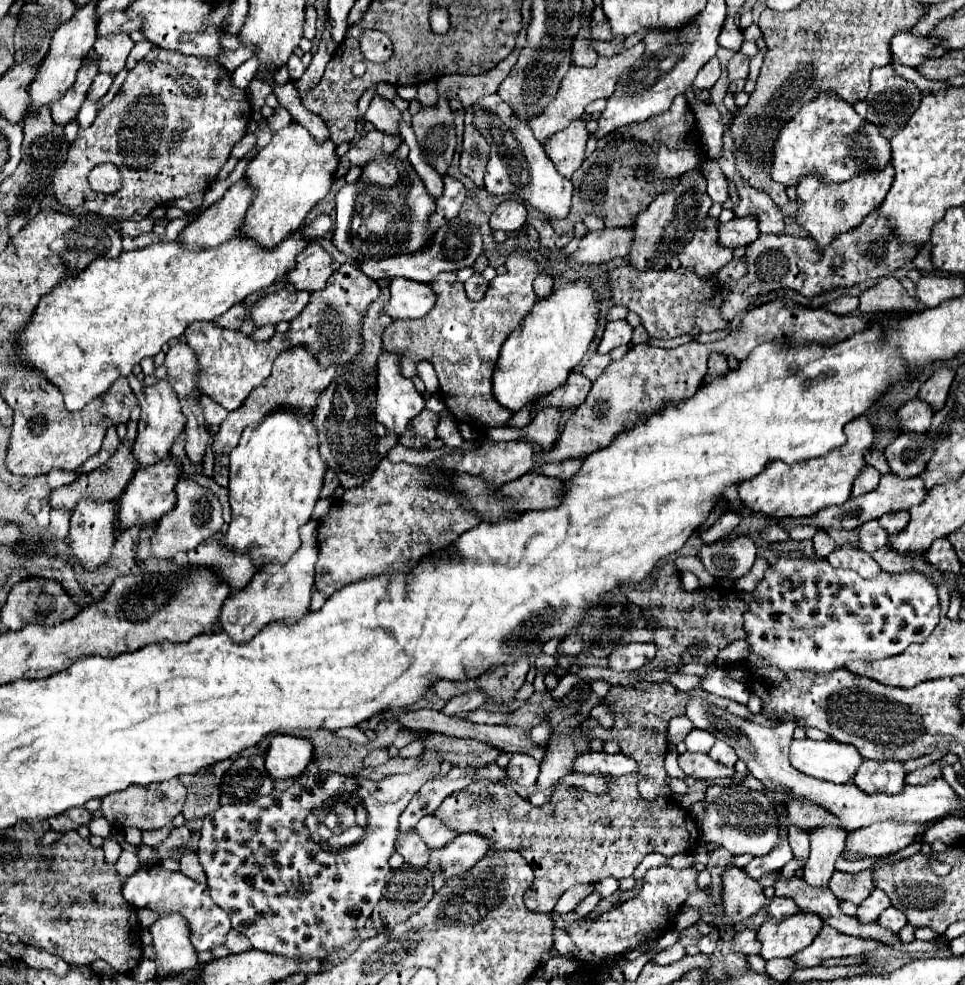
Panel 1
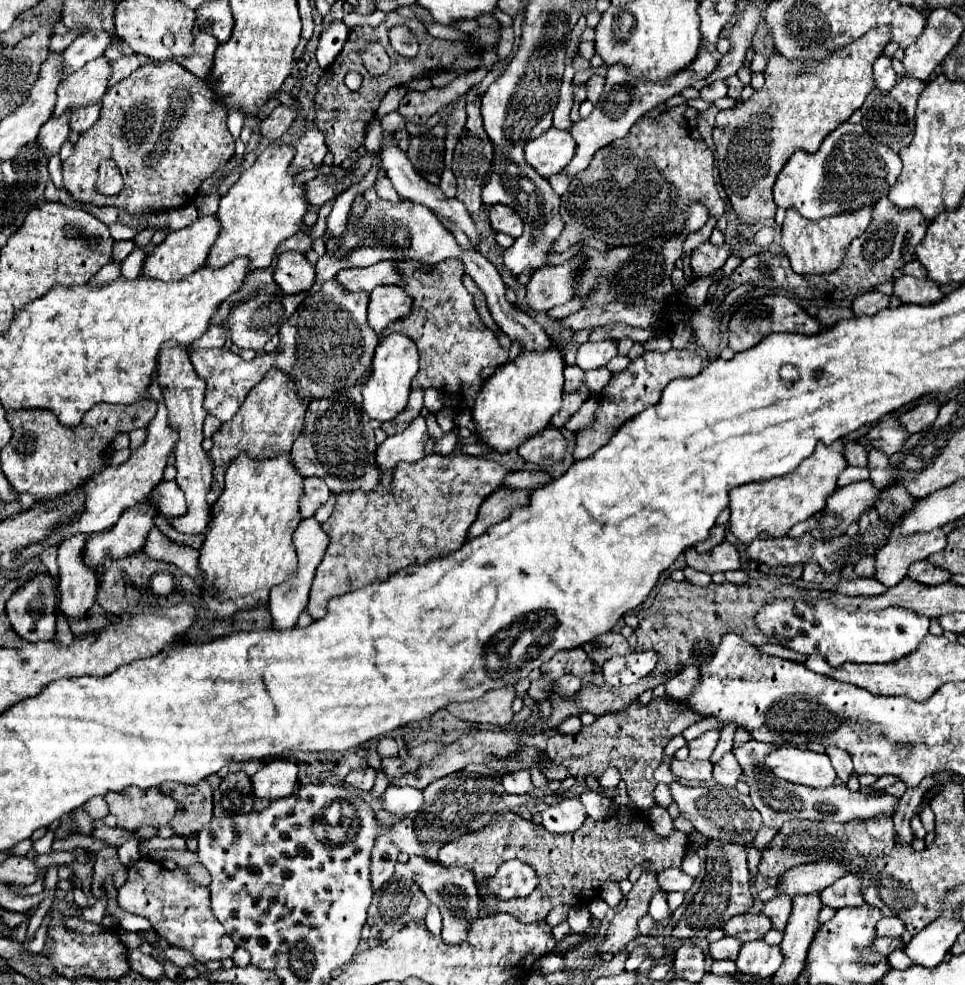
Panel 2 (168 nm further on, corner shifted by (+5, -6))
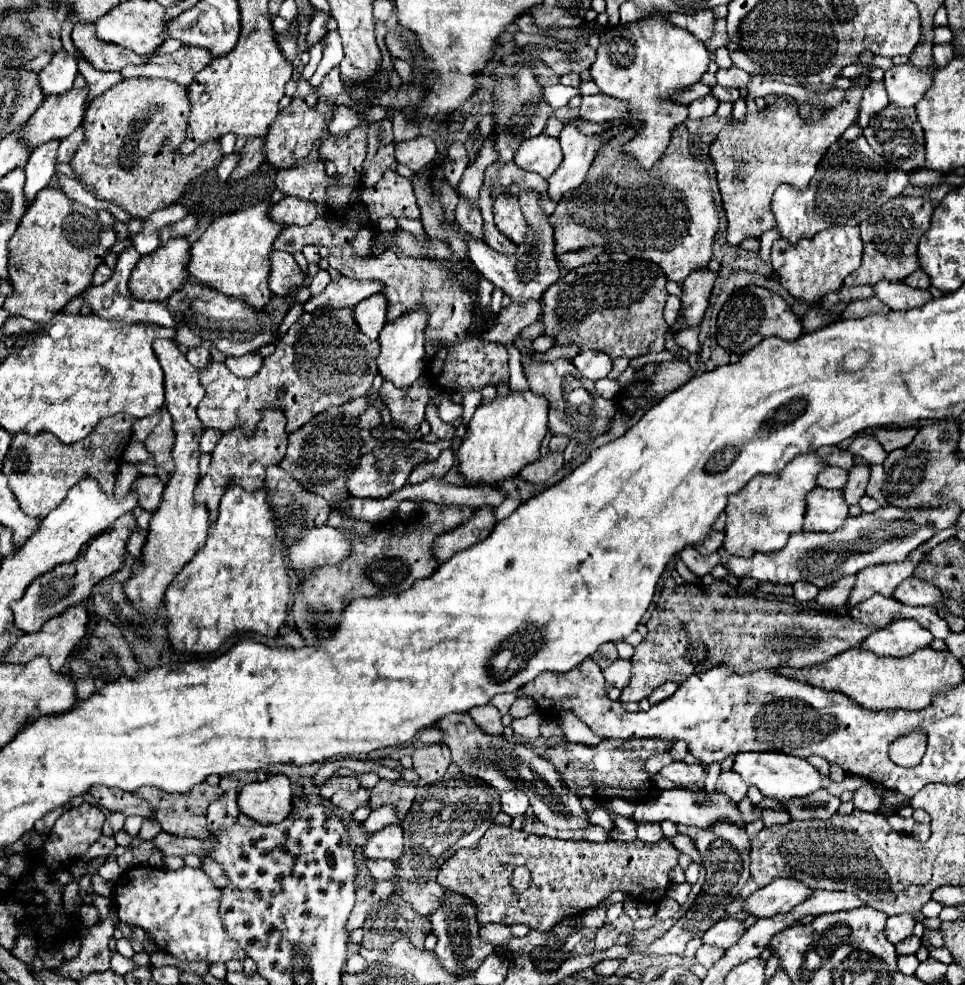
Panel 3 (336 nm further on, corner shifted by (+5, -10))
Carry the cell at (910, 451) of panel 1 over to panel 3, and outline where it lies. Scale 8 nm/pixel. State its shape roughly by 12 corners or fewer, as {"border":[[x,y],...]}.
{"border":[[853,466],[841,492],[849,506],[859,502],[869,482],[867,466]]}

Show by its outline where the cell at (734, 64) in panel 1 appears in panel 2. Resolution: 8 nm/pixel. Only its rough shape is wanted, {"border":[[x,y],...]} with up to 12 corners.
{"border":[[725,80],[701,88],[701,98],[715,102],[727,96]]}

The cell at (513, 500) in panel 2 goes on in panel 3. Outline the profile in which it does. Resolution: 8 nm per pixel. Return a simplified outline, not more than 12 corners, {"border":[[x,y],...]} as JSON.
{"border":[[485,506],[451,532],[437,536],[433,558],[449,560],[493,530],[493,508]]}

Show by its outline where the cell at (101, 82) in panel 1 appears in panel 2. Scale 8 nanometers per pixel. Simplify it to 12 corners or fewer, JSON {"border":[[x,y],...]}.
{"border":[[99,102],[73,110],[71,130],[85,132],[99,118]]}

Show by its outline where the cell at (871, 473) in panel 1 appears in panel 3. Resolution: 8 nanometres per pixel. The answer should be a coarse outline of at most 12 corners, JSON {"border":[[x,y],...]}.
{"border":[[827,466],[817,476],[821,488],[843,488],[847,470]]}

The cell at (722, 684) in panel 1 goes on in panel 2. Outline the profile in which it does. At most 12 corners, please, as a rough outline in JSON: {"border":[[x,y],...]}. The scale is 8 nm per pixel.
{"border":[[689,666],[665,684],[665,694],[683,700],[697,688],[699,668]]}

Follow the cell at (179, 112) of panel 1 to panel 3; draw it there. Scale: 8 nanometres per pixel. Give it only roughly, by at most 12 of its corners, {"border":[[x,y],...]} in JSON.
{"border":[[131,78],[93,98],[73,172],[133,218],[223,158],[187,156],[187,88]]}

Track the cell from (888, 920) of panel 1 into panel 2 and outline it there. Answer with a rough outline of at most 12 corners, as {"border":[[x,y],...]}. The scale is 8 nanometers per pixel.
{"border":[[881,918],[877,936],[901,938],[905,924],[897,918]]}

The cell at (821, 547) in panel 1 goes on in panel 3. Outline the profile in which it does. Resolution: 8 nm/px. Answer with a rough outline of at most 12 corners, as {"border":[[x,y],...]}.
{"border":[[797,582],[793,598],[809,602],[817,596],[819,588],[809,582]]}

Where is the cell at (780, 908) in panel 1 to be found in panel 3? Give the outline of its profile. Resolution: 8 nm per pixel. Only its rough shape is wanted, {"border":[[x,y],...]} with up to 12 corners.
{"border":[[735,918],[719,920],[703,944],[731,948],[745,934],[743,922]]}

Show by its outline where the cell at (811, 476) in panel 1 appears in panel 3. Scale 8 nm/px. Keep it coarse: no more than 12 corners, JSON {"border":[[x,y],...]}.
{"border":[[811,450],[729,496],[723,548],[777,552],[825,462]]}

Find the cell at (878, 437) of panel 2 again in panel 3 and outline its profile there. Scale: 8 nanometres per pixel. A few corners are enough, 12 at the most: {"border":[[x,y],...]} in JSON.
{"border":[[857,436],[849,452],[869,464],[883,464],[887,452],[873,436]]}

